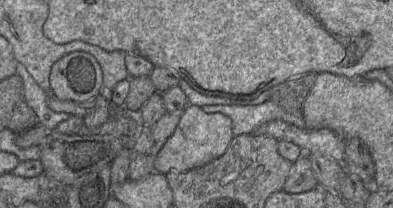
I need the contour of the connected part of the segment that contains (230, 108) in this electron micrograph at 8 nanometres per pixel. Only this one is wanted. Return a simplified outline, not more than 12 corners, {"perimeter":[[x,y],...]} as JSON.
{"perimeter":[[272,101],[259,105],[206,105],[232,120],[234,136],[251,134],[273,120],[306,128],[302,113]]}

